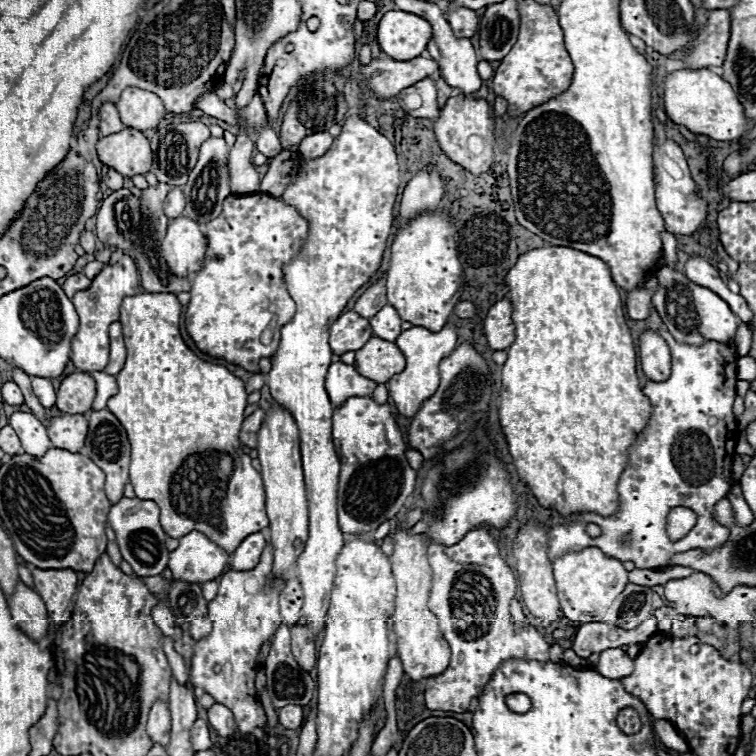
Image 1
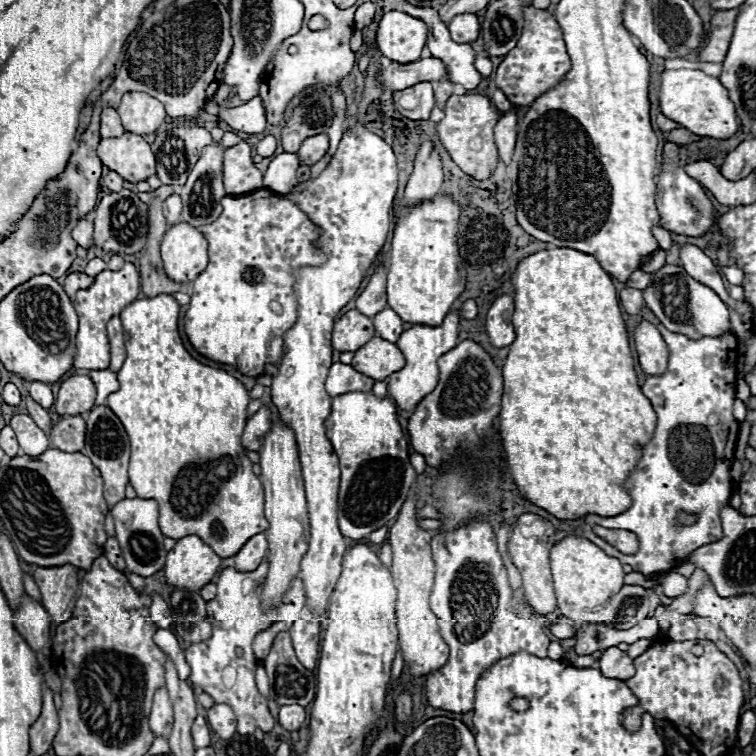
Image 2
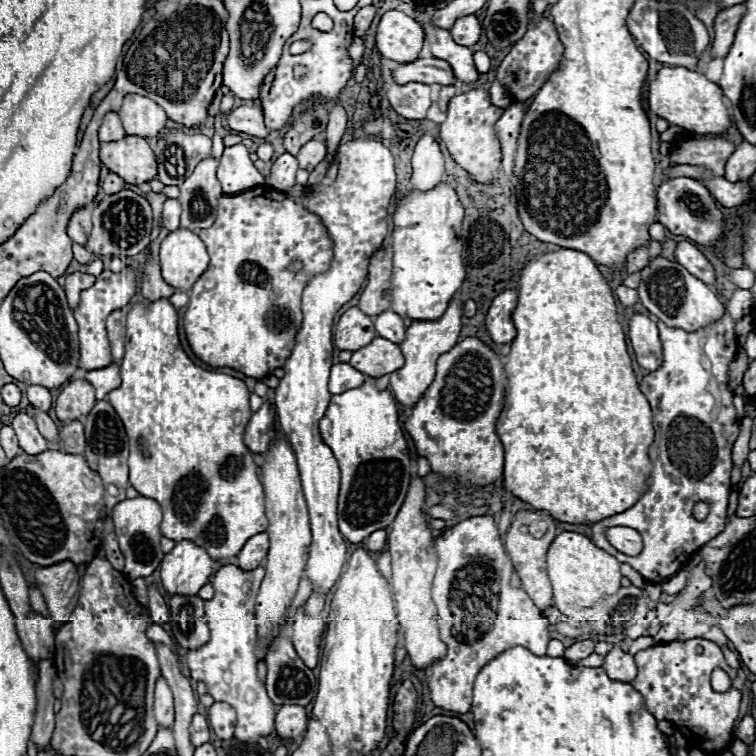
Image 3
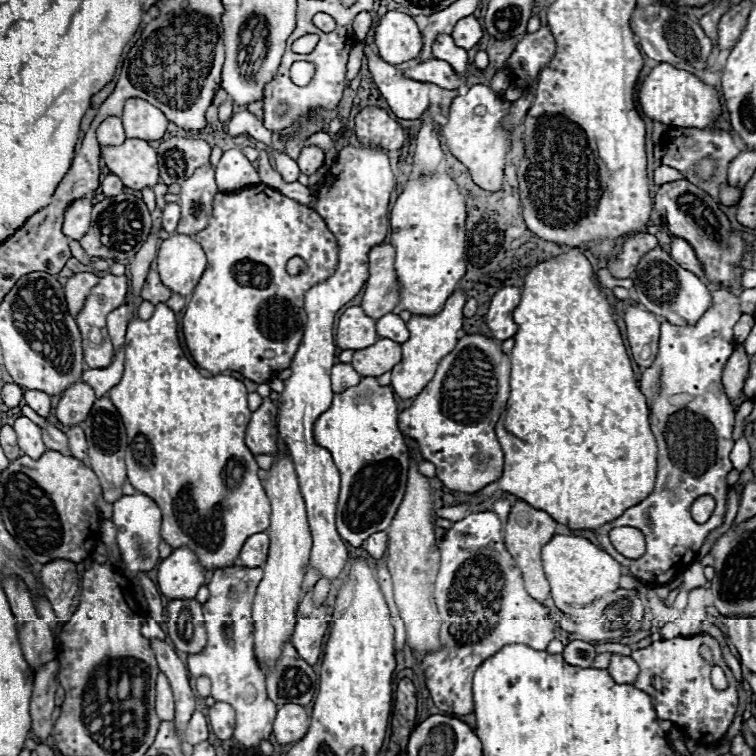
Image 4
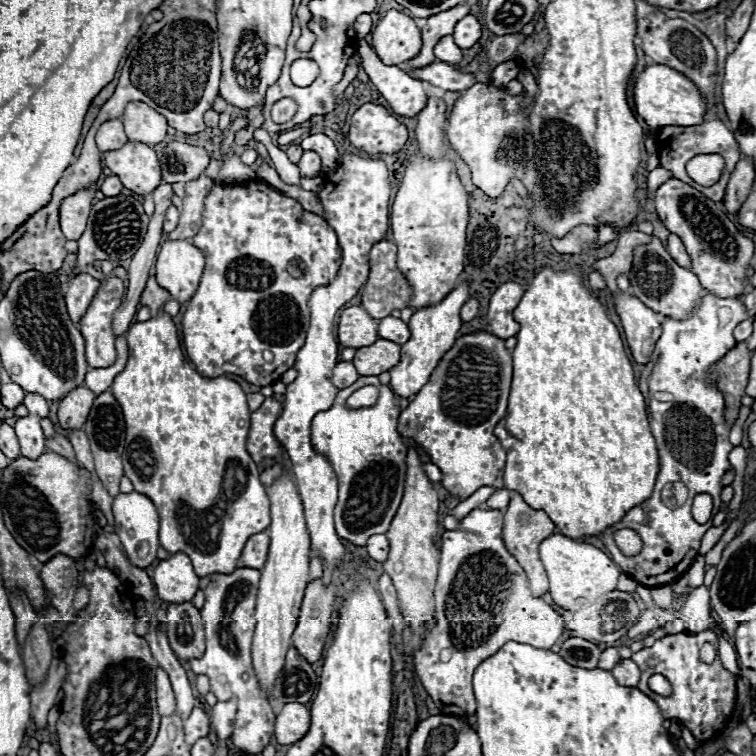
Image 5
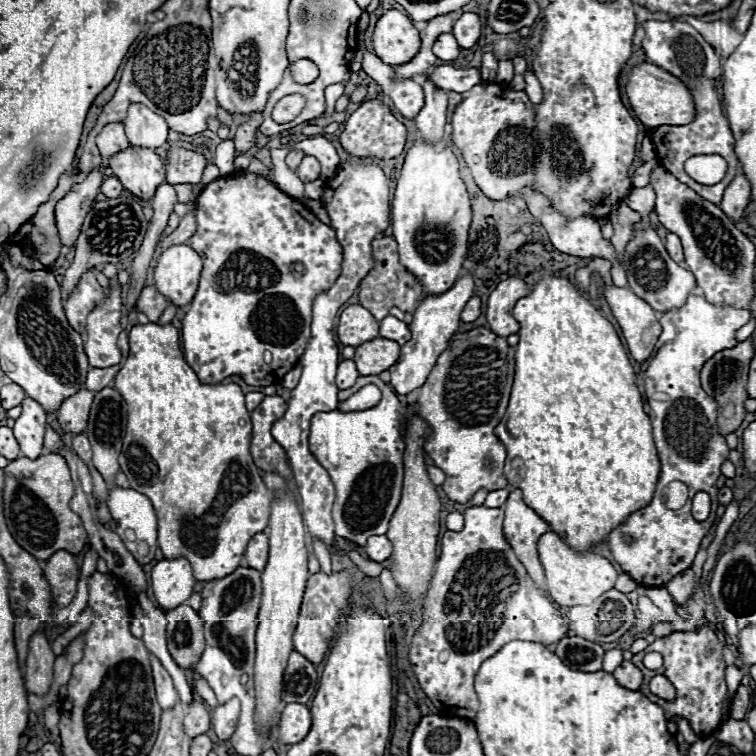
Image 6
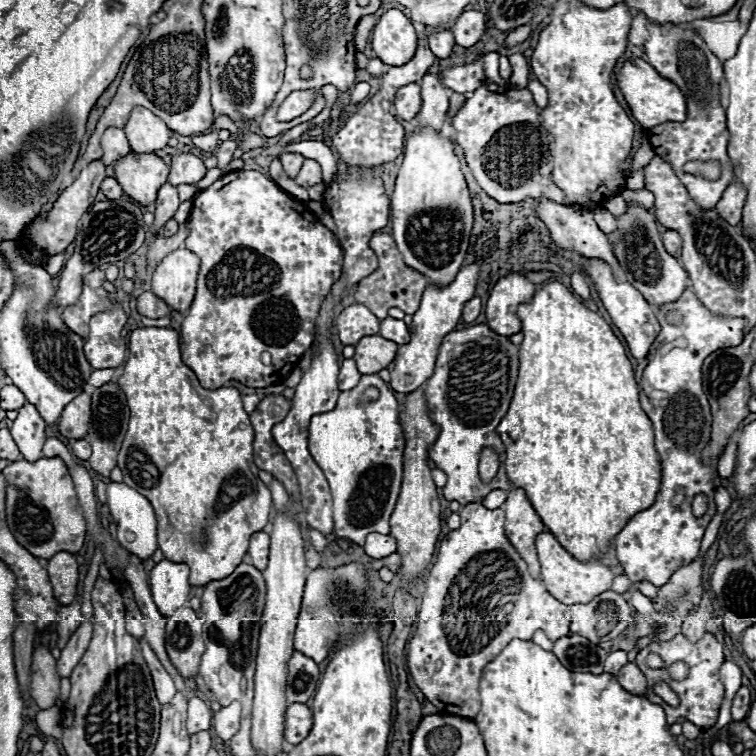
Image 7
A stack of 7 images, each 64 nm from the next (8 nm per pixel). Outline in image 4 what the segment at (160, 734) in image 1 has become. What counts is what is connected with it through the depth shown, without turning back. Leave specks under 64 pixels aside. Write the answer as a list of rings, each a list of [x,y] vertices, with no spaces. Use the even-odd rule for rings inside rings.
[[[160,672],[156,682],[156,712],[160,720],[174,720],[174,698],[166,676]]]

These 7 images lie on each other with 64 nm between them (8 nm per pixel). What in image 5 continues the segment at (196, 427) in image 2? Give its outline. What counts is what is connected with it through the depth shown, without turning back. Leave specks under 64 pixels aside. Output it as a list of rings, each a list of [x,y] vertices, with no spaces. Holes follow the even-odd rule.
[[[164,310],[148,322],[132,324],[126,338],[128,364],[110,386],[126,420],[126,440],[122,452],[124,476],[130,478],[136,492],[146,494],[156,504],[160,516],[160,546],[168,554],[186,552],[200,578],[214,572],[234,572],[246,540],[252,534],[264,532],[270,524],[270,500],[260,482],[260,470],[246,450],[250,430],[248,406],[244,414],[246,394],[238,382],[224,376],[214,380],[202,378],[186,362],[180,350],[178,330]]]

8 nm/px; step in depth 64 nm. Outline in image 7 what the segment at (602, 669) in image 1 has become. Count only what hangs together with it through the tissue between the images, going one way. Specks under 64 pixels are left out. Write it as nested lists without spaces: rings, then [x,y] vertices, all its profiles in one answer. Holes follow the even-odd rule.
[[[628,662],[626,666],[622,666],[622,670],[616,674],[620,686],[624,690],[628,690],[630,694],[636,694],[636,696],[646,696],[646,690],[648,690],[648,684],[646,684],[646,676],[640,672],[640,668],[632,662]]]

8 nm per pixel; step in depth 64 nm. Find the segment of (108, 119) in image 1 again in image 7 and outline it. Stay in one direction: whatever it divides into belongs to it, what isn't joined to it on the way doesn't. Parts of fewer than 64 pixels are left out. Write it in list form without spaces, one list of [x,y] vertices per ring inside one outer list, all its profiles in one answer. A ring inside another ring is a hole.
[[[108,128],[104,134],[102,134],[102,150],[104,150],[104,164],[112,164],[116,162],[118,158],[130,154],[130,144],[124,136],[124,130],[122,128]]]

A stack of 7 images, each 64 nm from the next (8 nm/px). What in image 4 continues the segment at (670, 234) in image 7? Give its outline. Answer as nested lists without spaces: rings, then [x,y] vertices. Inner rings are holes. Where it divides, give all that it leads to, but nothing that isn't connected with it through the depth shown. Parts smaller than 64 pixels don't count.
[[[672,236],[672,250],[670,250],[670,256],[686,270],[698,274],[700,272],[700,264],[698,264],[698,258],[694,254],[694,250],[690,248],[690,244],[682,238],[676,238]]]

